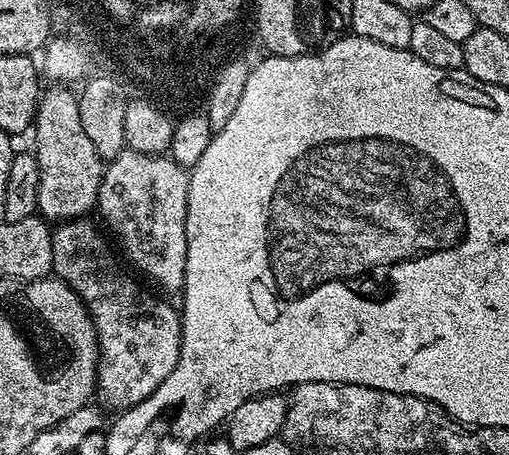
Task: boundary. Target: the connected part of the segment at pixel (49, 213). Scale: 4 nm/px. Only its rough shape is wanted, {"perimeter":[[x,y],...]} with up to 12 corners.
{"perimeter":[[76,93],[39,97],[38,215],[78,220],[99,203],[105,162]]}

